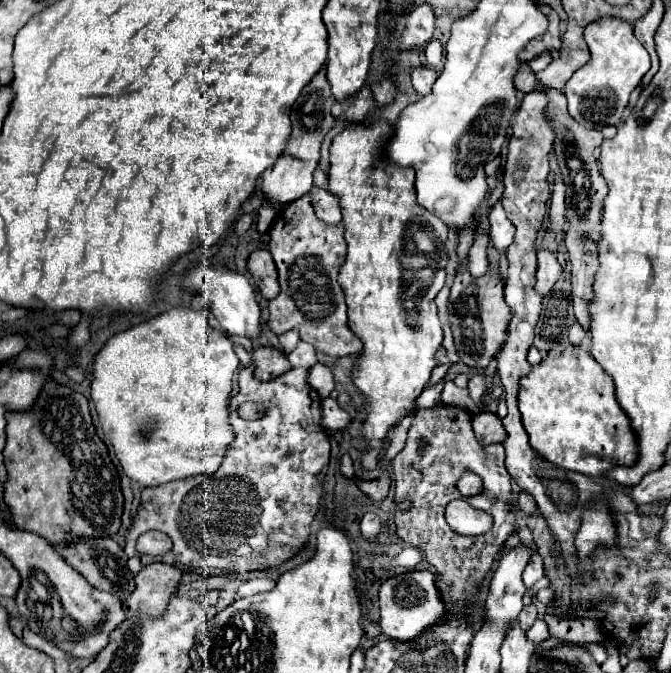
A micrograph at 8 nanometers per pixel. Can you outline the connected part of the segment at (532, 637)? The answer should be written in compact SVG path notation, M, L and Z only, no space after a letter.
M534 625L532 629L528 629L528 639L535 644L538 644L548 638L550 638L550 635L548 635L546 625Z

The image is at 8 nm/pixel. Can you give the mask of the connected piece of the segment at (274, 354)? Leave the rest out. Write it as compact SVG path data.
M256 347L250 355L254 361L254 377L262 381L270 381L290 369L286 355L274 347Z

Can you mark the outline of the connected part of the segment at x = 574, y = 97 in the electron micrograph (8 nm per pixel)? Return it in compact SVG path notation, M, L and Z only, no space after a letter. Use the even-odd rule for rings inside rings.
M598 19L584 29L584 41L590 49L590 61L570 77L564 85L568 97L568 113L584 127L616 125L628 105L630 93L638 87L640 79L650 69L650 55L644 45L634 37L634 27L620 19ZM586 99L598 99L600 103L588 103Z

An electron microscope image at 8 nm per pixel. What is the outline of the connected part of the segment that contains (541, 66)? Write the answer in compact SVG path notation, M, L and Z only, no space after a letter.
M544 52L531 60L528 64L532 71L535 73L538 73L542 70L544 70L552 61L552 57L549 52Z

